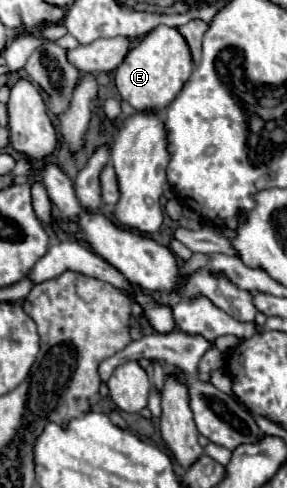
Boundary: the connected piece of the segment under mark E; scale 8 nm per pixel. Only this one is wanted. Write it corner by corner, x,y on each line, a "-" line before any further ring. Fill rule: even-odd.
159,25
127,53
125,61
115,71
115,85
119,95
131,107
135,107
135,111
159,113
179,95
183,85
189,81
191,71
193,59
183,35
179,35
179,31
173,27

